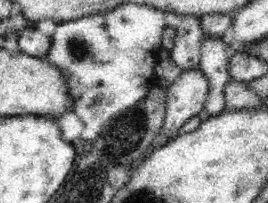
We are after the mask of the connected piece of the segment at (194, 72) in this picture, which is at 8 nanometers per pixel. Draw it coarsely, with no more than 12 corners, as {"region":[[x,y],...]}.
{"region":[[184,70],[167,87],[163,131],[134,171],[203,110],[208,78]]}

